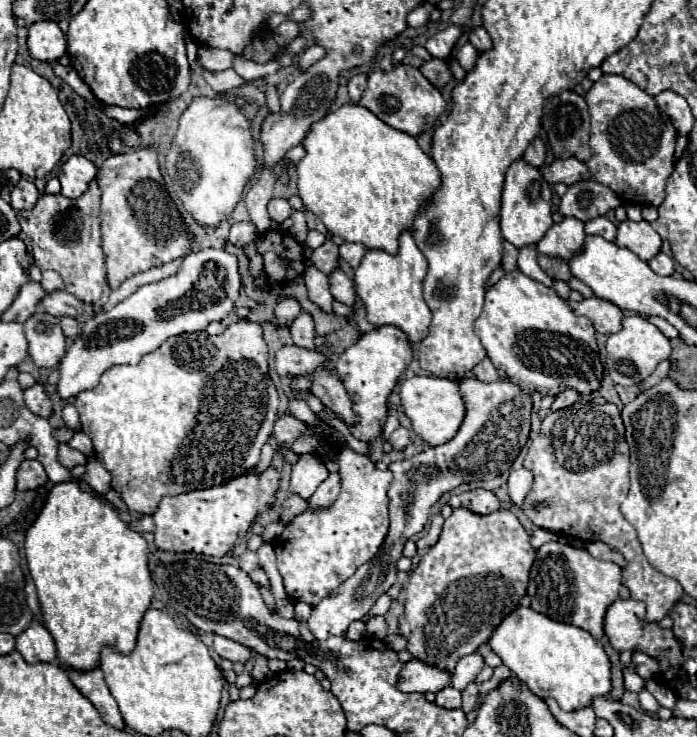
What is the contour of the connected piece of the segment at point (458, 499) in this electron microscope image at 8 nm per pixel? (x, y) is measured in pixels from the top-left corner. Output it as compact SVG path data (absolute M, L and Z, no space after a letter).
M482 488L456 494L448 500L448 504L452 508L466 508L474 514L492 514L494 510L500 510L500 506L502 506L500 500L492 492L482 490Z

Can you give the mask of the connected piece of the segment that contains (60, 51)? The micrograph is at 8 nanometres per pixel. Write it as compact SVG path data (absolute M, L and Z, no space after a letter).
M34 22L26 44L30 56L40 62L54 62L66 54L66 36L56 22Z

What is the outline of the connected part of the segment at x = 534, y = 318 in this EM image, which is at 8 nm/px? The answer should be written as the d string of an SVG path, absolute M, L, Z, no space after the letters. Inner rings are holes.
M514 270L502 276L486 292L484 310L474 324L476 334L482 340L482 346L488 358L494 362L500 378L506 378L520 386L526 392L540 392L544 396L554 396L566 388L574 388L580 394L590 394L600 386L602 380L602 362L596 346L596 334L592 322L584 316L576 316L568 302L564 302L554 288L548 288L532 278L526 278L520 270Z

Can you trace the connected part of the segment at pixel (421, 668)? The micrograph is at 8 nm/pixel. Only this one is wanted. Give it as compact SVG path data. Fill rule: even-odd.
M410 660L404 664L398 688L402 692L438 692L452 680L448 670L424 664L422 660Z

